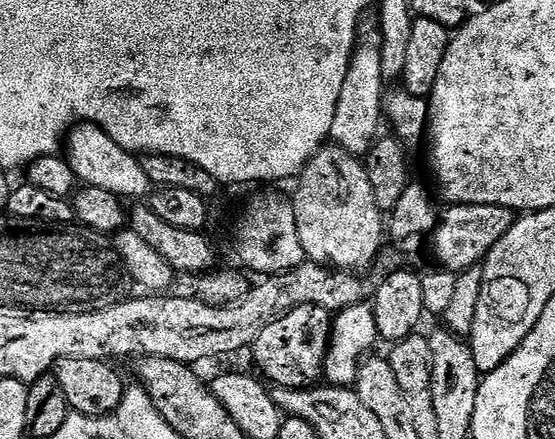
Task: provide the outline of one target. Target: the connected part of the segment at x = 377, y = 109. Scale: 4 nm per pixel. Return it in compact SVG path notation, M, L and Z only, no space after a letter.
M361 30L356 41L356 47L352 50L352 60L348 66L346 81L342 81L342 93L338 97L338 105L334 109L330 139L335 146L346 149L346 153L357 157L367 156L372 144L381 134L380 118L383 120L386 115L386 94L384 95L384 90L386 90L386 84L382 79L382 37L379 30Z

